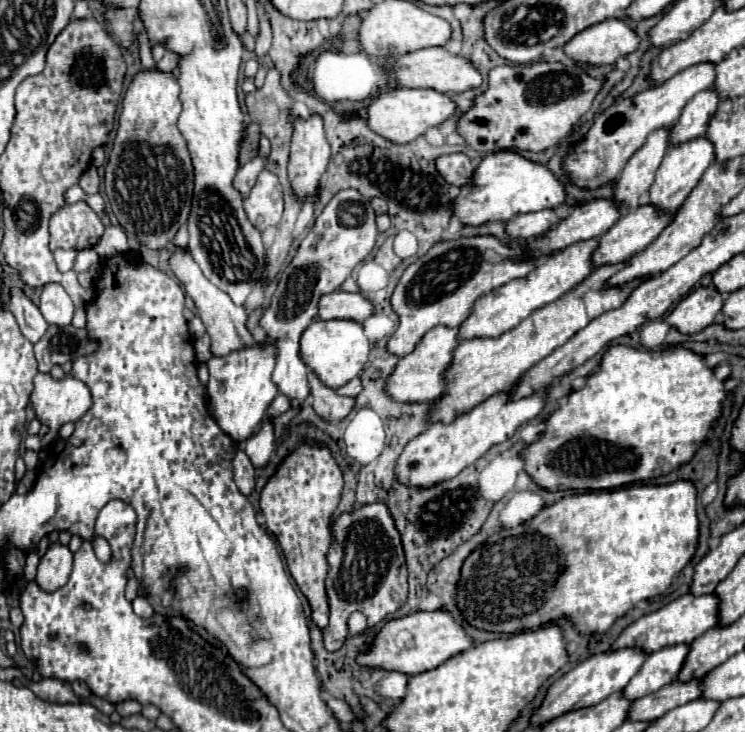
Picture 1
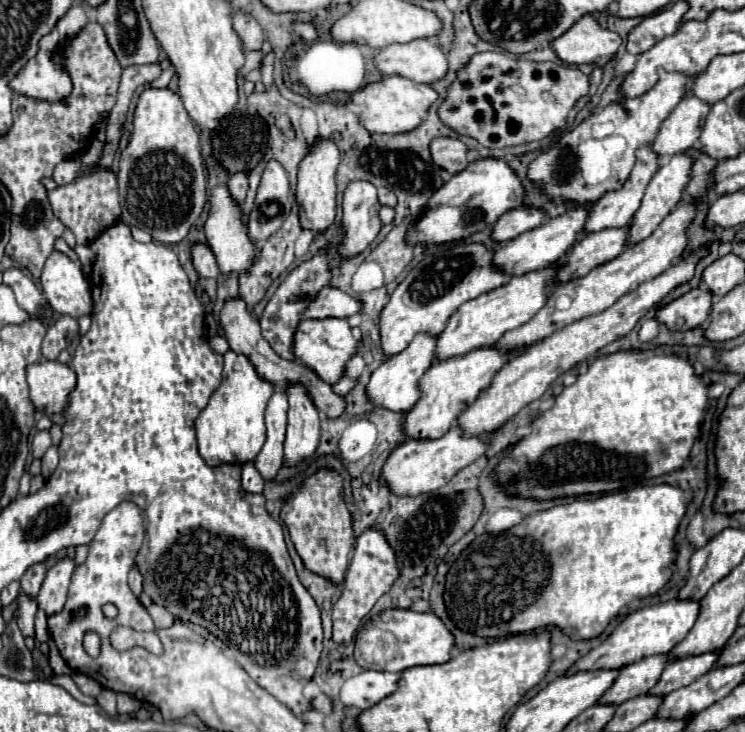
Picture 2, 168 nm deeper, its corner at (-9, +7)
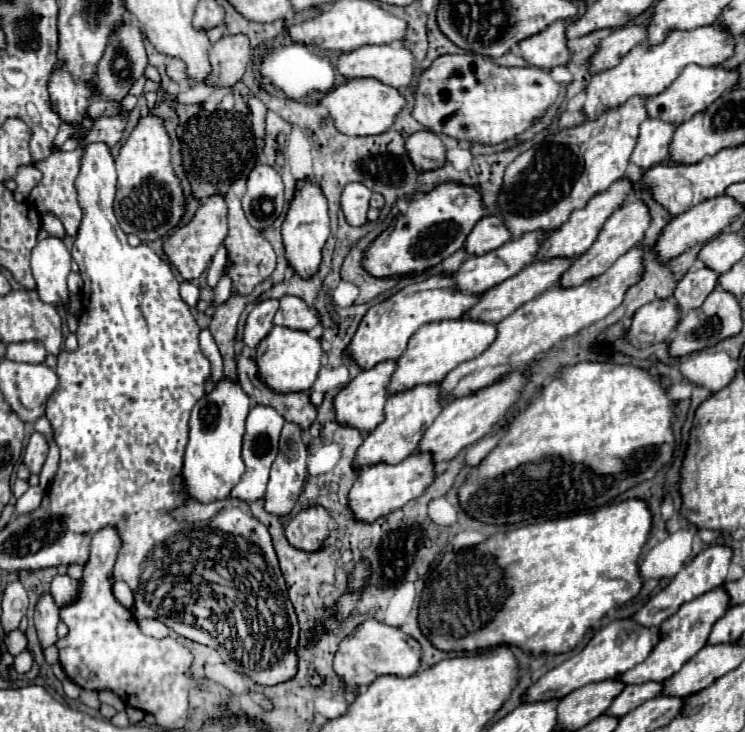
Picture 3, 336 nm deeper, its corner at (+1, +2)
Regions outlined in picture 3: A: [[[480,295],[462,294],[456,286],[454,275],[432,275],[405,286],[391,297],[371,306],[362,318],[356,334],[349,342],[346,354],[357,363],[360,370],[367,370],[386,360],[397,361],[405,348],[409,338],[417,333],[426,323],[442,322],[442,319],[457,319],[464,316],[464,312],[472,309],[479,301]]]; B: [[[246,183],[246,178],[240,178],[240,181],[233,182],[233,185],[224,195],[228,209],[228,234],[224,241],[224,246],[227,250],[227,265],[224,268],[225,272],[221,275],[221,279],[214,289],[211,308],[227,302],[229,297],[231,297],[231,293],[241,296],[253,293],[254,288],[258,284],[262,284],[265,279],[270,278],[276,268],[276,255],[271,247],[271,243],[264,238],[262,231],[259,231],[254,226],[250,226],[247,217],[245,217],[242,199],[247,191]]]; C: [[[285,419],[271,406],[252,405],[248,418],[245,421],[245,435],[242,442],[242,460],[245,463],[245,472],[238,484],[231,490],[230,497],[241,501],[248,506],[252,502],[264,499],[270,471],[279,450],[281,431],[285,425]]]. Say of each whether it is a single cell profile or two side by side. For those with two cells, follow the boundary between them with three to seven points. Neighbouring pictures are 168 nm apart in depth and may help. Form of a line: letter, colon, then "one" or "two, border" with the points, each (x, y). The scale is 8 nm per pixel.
A: one
B: two, border (227, 263), (229, 266), (225, 273), (230, 280), (233, 292)
C: one

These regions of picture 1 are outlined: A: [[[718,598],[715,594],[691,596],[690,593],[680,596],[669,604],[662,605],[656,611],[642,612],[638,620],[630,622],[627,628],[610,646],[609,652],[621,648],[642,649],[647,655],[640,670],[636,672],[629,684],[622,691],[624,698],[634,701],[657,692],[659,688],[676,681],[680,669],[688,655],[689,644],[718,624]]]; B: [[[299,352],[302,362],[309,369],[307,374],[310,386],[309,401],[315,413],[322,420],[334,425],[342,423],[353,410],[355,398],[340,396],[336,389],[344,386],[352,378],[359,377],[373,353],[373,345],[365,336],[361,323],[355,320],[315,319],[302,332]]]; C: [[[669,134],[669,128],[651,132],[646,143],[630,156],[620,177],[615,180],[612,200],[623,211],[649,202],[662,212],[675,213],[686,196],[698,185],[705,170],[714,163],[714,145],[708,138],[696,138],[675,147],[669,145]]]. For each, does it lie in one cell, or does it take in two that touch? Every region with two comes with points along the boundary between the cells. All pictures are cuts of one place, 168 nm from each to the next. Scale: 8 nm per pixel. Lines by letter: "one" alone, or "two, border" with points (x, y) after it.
A: two, border (688, 645), (685, 643), (669, 645), (652, 651), (647, 655)
B: two, border (309, 371), (312, 370), (323, 383), (335, 391)
C: two, border (669, 145), (655, 170), (653, 181), (648, 190), (648, 201)

